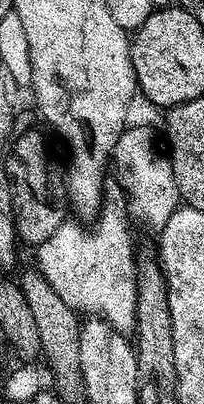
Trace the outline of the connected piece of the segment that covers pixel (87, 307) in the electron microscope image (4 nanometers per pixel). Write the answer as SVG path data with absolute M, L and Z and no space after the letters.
M106 176L97 225L89 229L72 219L62 220L55 233L35 249L37 270L73 311L101 318L123 336L134 336L138 262L133 253L128 195L114 176Z

